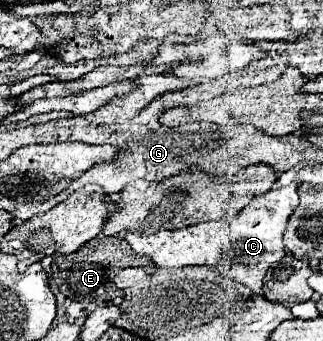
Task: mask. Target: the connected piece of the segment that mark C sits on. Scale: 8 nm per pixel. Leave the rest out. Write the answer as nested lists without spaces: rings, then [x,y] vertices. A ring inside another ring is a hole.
[[[289,184],[289,186],[273,188],[253,198],[251,204],[247,204],[233,218],[219,218],[213,222],[203,222],[203,224],[183,228],[183,230],[161,230],[151,236],[127,232],[125,240],[137,254],[151,258],[157,268],[205,266],[213,274],[217,272],[221,282],[233,280],[233,282],[239,282],[241,286],[247,286],[251,292],[261,294],[263,278],[269,266],[273,262],[281,262],[281,258],[285,256],[283,234],[287,228],[287,220],[297,206],[299,206],[297,184]]]

